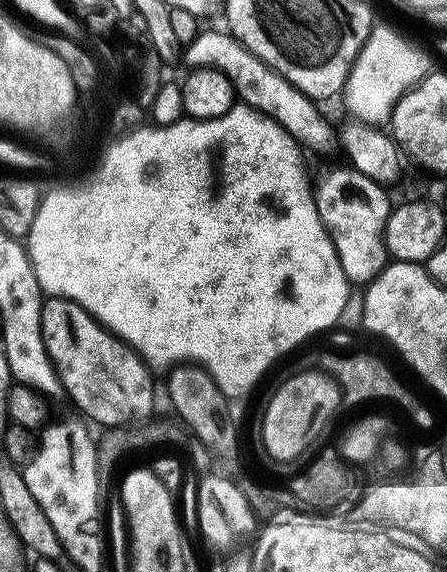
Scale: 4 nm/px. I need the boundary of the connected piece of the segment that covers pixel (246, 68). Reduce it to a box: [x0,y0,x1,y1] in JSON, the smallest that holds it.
[183,30,335,156]

